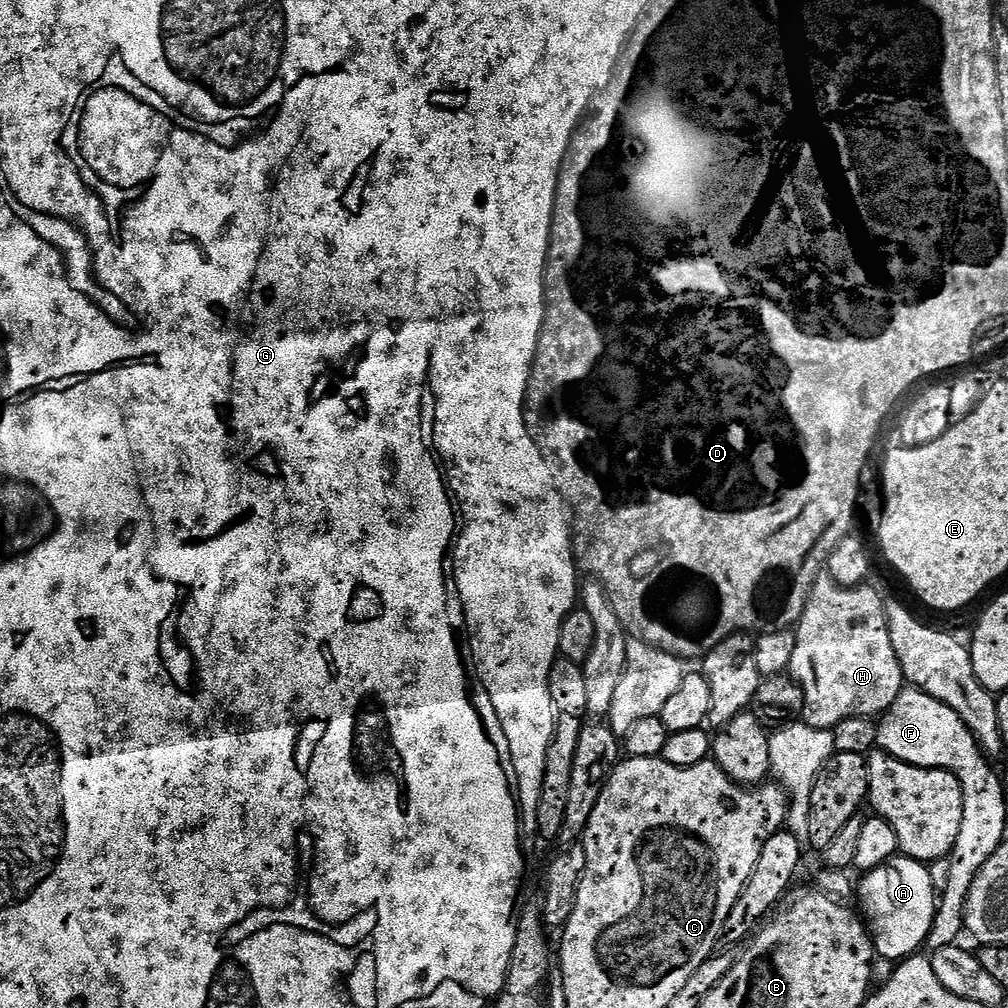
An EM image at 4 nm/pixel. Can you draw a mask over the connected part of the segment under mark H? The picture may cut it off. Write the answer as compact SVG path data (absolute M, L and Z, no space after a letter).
M829 578L817 579L808 605L794 631L794 658L790 675L804 691L803 723L811 728L834 729L838 722L855 716L880 718L906 687L903 668L894 652L884 613L885 601L869 586L842 588Z

